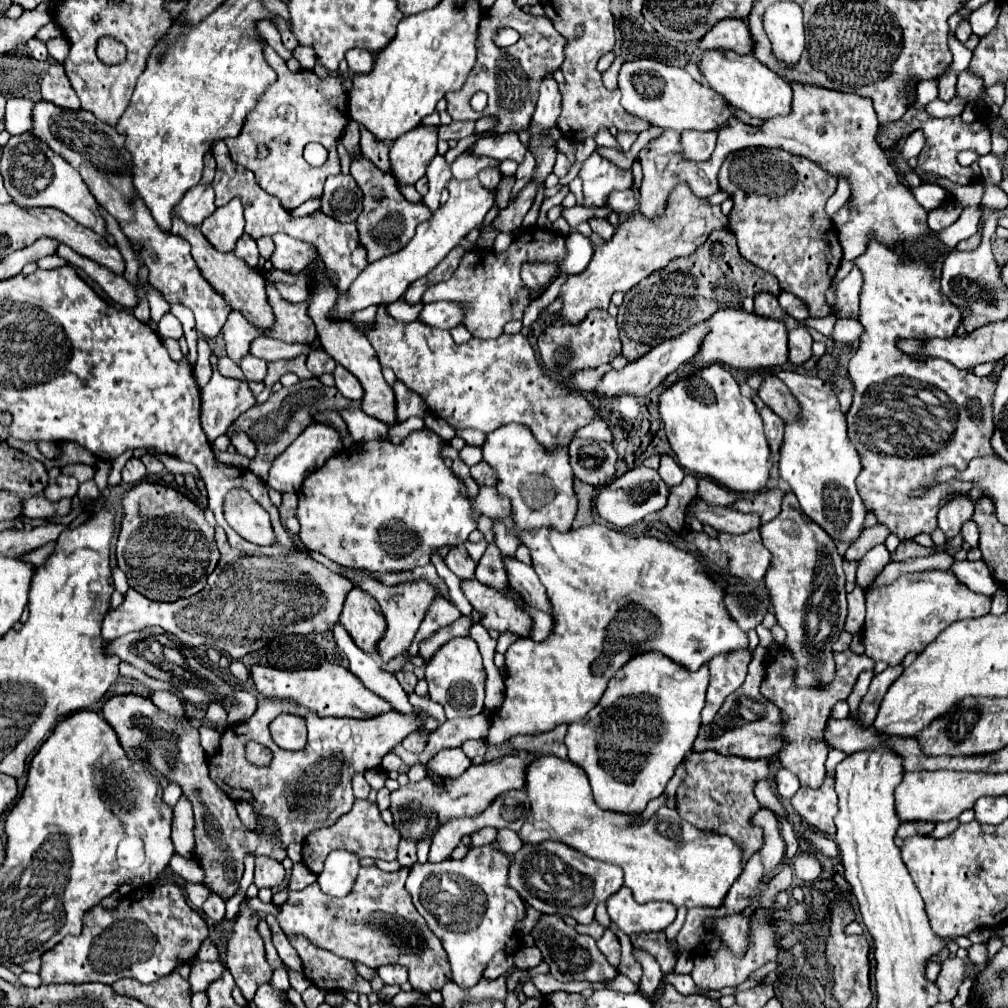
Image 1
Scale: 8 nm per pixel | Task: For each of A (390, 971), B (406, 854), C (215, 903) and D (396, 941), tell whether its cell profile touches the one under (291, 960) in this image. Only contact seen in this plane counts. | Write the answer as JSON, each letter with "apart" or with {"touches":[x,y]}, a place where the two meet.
{"A":"apart","B":"apart","C":"apart","D":{"touches":[280,927]}}

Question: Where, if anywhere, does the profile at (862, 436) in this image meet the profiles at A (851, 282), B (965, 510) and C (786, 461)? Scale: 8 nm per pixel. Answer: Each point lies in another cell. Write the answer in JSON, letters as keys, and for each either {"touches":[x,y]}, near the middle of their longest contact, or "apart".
{"A":{"touches":[861,273]},"B":{"touches":[937,518]},"C":{"touches":[860,463]}}

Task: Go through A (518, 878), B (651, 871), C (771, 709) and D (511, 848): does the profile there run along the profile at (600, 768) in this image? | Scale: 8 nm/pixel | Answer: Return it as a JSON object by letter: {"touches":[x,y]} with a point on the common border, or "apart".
{"A":"apart","B":{"touches":[593,794]},"C":{"touches":[696,737]},"D":"apart"}

